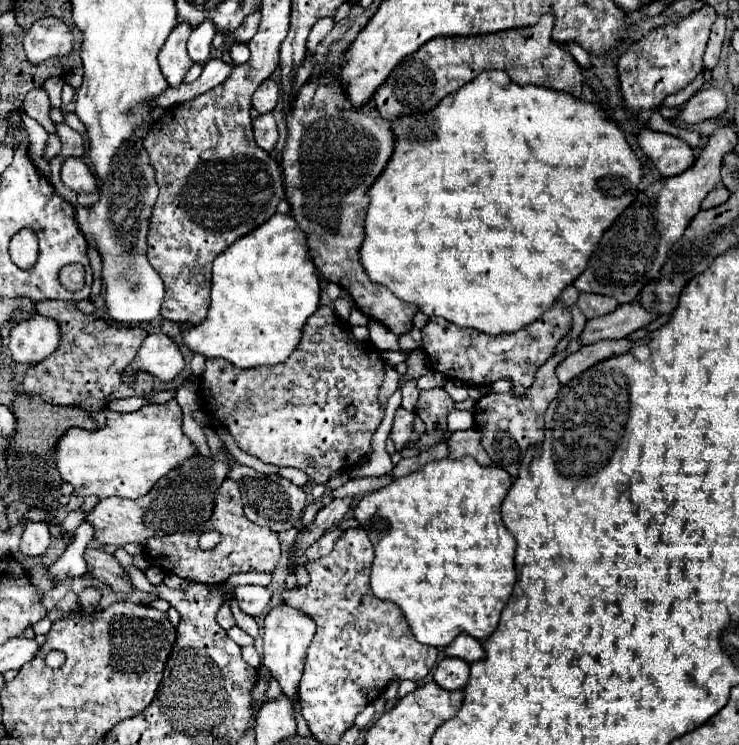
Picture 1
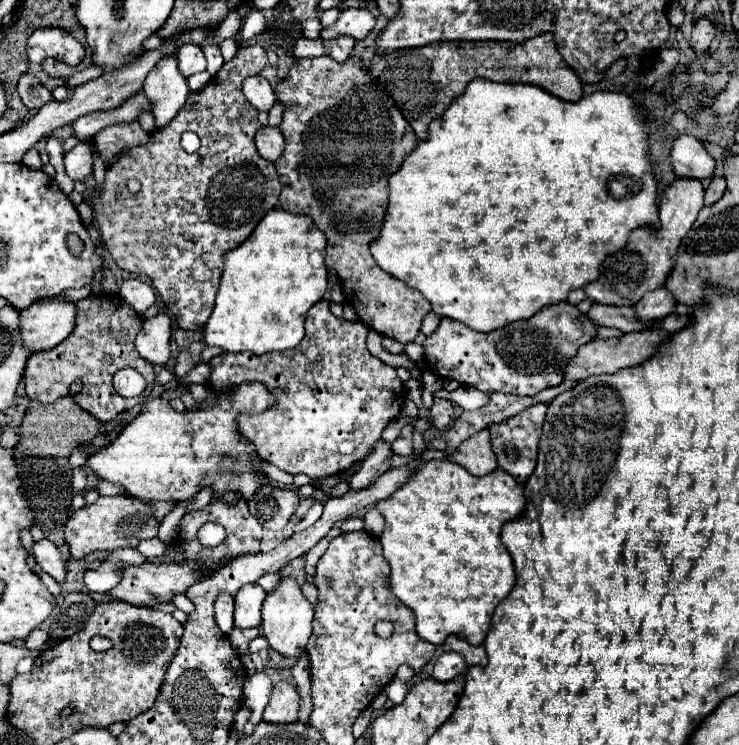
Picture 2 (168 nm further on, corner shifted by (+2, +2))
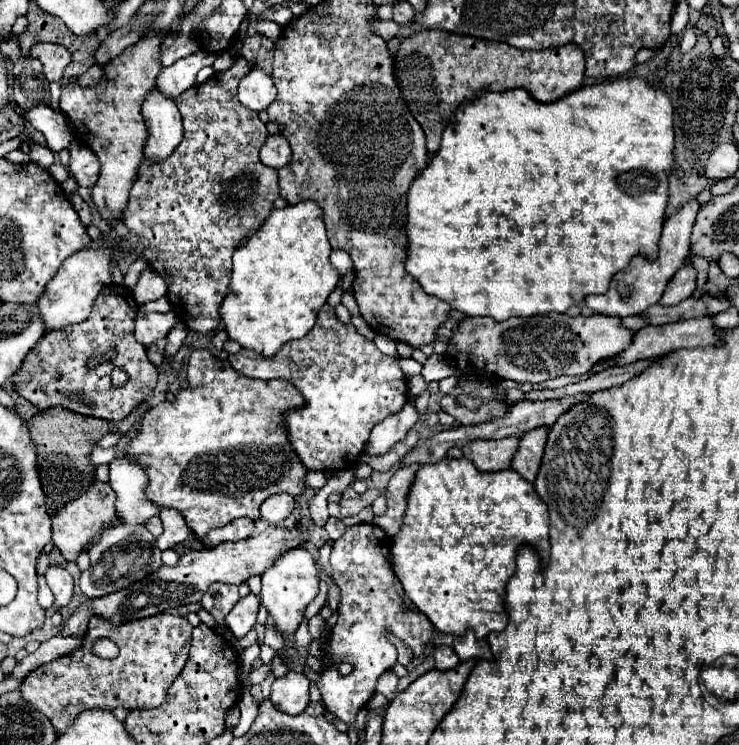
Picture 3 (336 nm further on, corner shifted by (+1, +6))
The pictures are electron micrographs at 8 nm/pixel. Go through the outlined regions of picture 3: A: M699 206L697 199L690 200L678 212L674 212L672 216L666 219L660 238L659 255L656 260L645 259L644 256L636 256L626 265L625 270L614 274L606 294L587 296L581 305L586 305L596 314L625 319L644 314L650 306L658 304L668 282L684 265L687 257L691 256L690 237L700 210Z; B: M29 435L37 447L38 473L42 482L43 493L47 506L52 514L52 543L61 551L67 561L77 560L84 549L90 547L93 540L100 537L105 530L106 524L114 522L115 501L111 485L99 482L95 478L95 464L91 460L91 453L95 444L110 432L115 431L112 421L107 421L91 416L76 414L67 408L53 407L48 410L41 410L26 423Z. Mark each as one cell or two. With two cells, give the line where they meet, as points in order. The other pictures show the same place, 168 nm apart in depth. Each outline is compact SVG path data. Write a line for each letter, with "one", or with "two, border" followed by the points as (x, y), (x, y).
A: one
B: two, border (95, 478), (83, 493), (64, 503), (52, 514)

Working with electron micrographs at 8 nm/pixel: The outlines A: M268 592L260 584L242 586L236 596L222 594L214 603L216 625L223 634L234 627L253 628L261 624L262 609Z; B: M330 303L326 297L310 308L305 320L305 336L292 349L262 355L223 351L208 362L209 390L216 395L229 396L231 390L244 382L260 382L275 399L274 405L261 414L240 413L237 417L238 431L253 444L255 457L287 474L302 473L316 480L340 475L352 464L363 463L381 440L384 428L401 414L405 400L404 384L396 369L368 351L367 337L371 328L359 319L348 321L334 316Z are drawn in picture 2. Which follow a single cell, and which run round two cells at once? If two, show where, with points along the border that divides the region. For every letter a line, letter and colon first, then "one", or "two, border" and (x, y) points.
A: two, border (234, 597), (232, 615), (234, 626)
B: one

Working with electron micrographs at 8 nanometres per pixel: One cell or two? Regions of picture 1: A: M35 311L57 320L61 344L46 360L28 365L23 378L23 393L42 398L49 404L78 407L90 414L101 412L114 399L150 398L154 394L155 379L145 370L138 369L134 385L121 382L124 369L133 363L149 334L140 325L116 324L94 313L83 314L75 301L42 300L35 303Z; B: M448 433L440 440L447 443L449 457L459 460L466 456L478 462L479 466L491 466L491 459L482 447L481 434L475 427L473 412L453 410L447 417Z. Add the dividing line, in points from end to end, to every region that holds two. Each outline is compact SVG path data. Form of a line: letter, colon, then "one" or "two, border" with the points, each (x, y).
A: one
B: two, border (474, 427), (455, 431), (447, 439), (447, 442)

